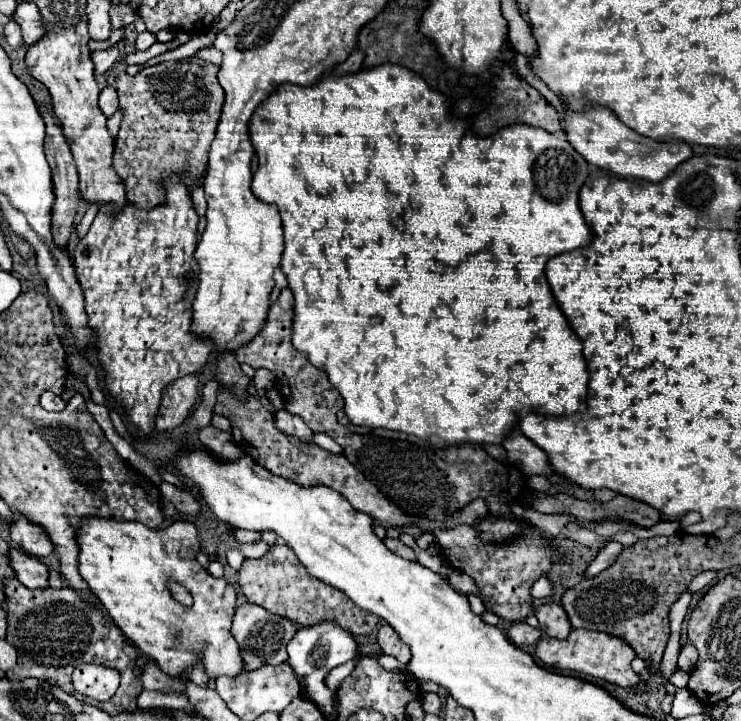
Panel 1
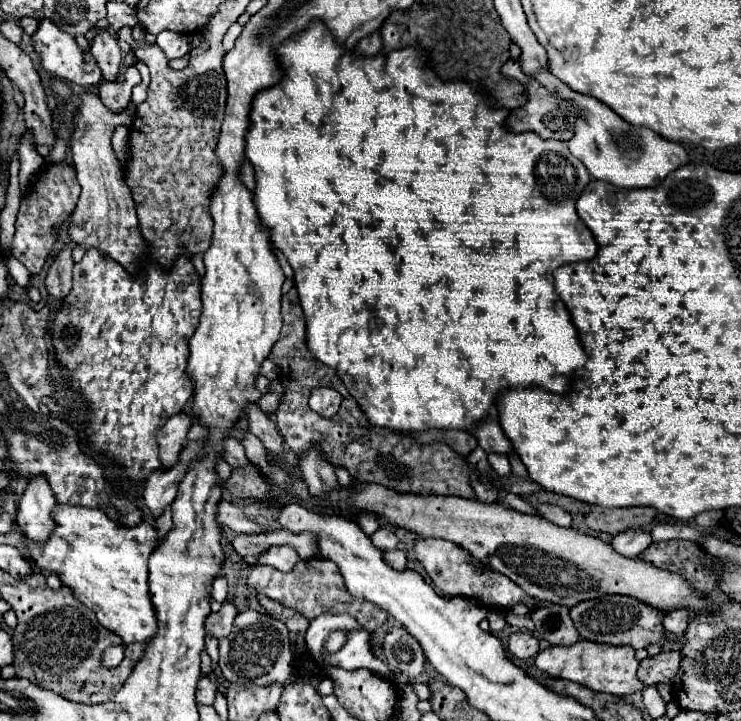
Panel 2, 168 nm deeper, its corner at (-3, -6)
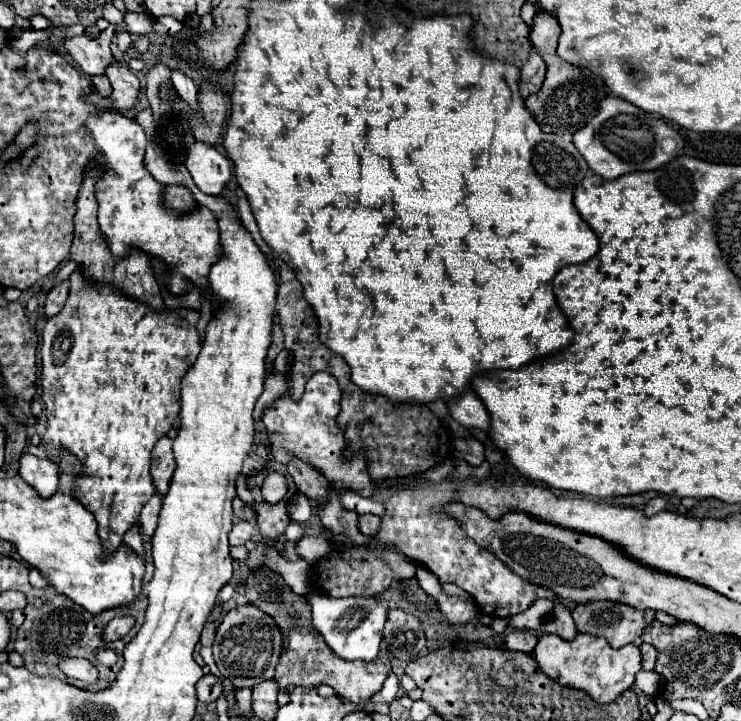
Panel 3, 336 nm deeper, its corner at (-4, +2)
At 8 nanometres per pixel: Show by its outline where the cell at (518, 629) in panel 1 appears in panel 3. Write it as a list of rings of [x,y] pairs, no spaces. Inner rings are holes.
[[[515,630],[515,632],[505,636],[505,646],[509,650],[519,650],[519,652],[531,654],[535,644],[537,644],[537,636],[529,630]]]

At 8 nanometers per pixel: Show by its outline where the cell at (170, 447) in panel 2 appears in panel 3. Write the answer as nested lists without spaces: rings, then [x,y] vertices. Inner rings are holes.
[[[163,436],[155,448],[153,448],[153,458],[151,458],[151,478],[155,484],[155,490],[159,496],[167,494],[173,470],[175,470],[175,458],[171,450],[171,438]]]

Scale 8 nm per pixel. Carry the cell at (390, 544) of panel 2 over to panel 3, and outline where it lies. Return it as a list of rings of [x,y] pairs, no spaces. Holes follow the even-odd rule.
[[[361,514],[359,516],[359,530],[365,534],[365,536],[375,536],[377,534],[377,528],[381,524],[381,518],[375,516],[375,514]]]

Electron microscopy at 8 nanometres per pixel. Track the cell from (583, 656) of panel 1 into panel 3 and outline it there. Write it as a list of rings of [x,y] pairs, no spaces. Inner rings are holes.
[[[545,634],[539,638],[533,656],[539,668],[555,682],[583,690],[599,704],[609,704],[621,692],[629,690],[633,686],[635,674],[641,670],[641,652],[637,646],[629,644],[615,650],[607,644],[605,638],[593,638],[589,634],[577,634],[571,642],[565,642],[553,634]]]

